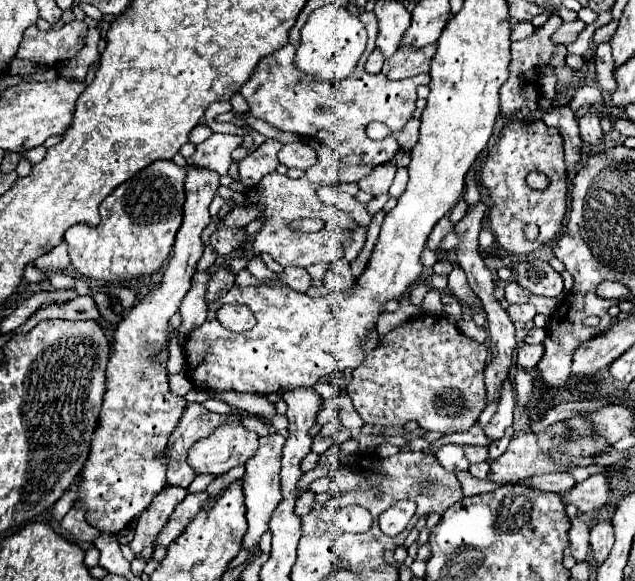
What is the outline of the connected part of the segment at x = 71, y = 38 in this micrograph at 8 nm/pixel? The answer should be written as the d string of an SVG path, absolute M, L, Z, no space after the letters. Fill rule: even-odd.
M73 20L65 24L61 30L47 30L41 32L37 26L25 30L23 42L17 50L17 58L33 60L37 64L55 66L57 62L71 60L83 48L87 34L87 24Z

